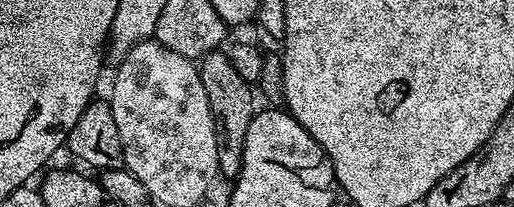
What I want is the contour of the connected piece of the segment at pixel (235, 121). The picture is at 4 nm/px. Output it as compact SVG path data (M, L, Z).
M215 50L201 57L197 65L200 82L204 82L204 94L208 94L208 106L212 110L214 129L216 130L216 158L218 171L224 177L237 177L244 154L244 138L248 138L248 126L252 126L252 118L256 111L254 105L255 89L251 81L236 74L229 55L225 51Z

